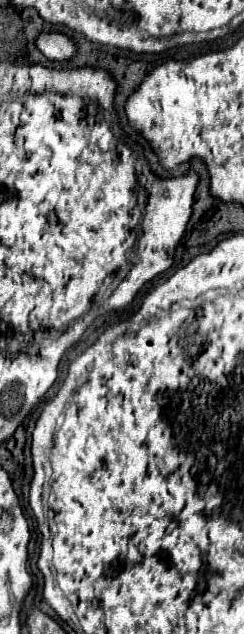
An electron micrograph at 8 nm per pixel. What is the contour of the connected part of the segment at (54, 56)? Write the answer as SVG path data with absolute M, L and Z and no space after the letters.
M42 32L38 36L38 50L54 62L70 62L78 54L76 42L62 32Z

